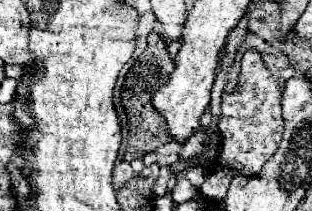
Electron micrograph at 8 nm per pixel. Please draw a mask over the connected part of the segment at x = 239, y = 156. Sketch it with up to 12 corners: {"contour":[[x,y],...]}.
{"contour":[[246,52],[214,166],[250,178],[282,136],[282,88]]}

